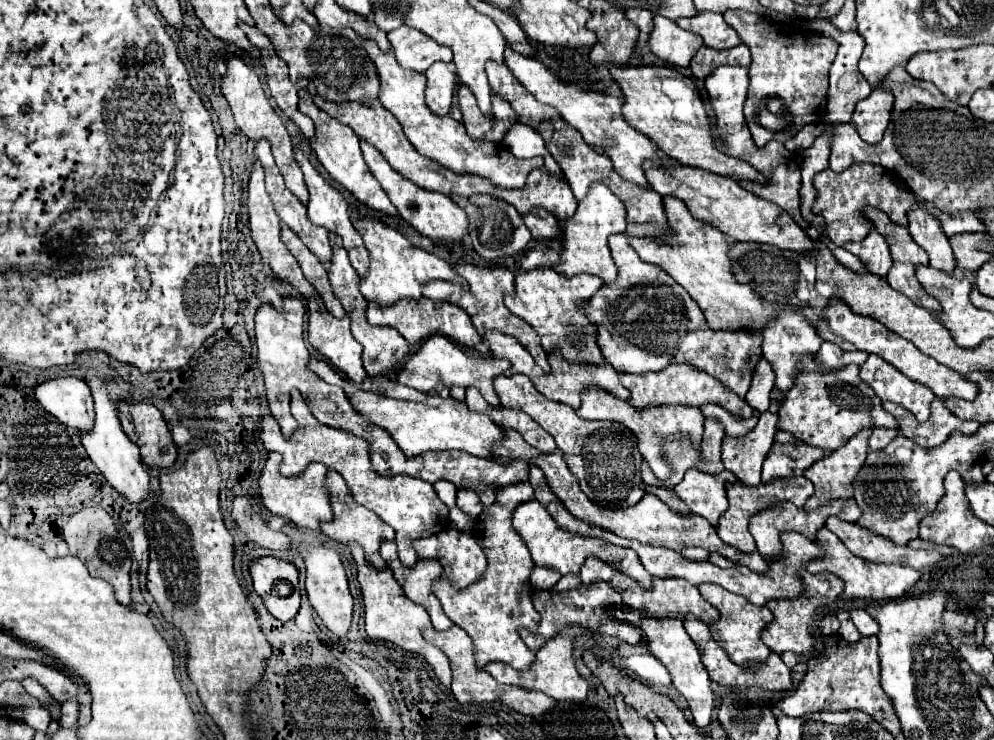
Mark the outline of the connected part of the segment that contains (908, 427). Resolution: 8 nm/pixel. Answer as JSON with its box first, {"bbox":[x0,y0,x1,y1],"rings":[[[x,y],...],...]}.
{"bbox":[884,398,978,448],"rings":[[[934,398],[932,400],[932,408],[930,408],[930,418],[922,424],[914,418],[912,412],[904,410],[902,406],[896,406],[894,402],[884,402],[884,410],[888,410],[896,422],[898,422],[898,428],[900,432],[924,446],[924,448],[936,448],[940,446],[952,432],[962,432],[962,434],[974,434],[978,430],[978,422],[976,420],[960,420],[956,418],[940,398]]]}

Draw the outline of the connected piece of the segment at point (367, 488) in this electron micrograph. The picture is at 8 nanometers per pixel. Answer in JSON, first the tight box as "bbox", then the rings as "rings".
{"bbox":[260,390,448,566],"rings":[[[292,390],[292,416],[298,422],[298,430],[290,436],[284,438],[272,412],[266,410],[262,416],[262,432],[260,432],[260,440],[264,444],[266,450],[276,450],[284,456],[282,464],[280,464],[280,474],[282,476],[296,476],[300,474],[310,462],[320,462],[332,470],[336,470],[338,474],[342,474],[342,478],[346,480],[352,498],[362,504],[368,506],[368,510],[376,512],[386,524],[390,524],[396,532],[396,546],[398,546],[398,558],[404,566],[412,566],[418,556],[416,550],[412,548],[412,542],[416,538],[428,538],[440,530],[444,530],[446,518],[448,518],[448,506],[436,496],[432,484],[412,478],[412,476],[392,476],[392,478],[384,478],[378,476],[372,470],[370,464],[370,454],[368,454],[368,444],[362,438],[356,438],[354,434],[348,432],[340,432],[340,430],[332,430],[328,426],[322,426],[310,412],[310,408],[306,406],[306,402],[302,400],[298,390]]]}

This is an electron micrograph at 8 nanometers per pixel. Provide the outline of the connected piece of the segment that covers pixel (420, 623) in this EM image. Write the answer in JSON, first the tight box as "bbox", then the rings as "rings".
{"bbox":[348,544,452,686],"rings":[[[348,544],[348,548],[350,548],[350,552],[356,560],[356,566],[358,566],[358,582],[362,586],[362,598],[364,598],[364,608],[366,608],[366,634],[372,640],[388,640],[408,652],[424,656],[426,662],[434,668],[438,680],[444,686],[450,686],[452,672],[450,672],[448,658],[444,656],[442,650],[438,650],[434,644],[426,642],[422,636],[422,630],[430,628],[430,618],[428,618],[428,612],[424,610],[424,606],[406,598],[402,586],[394,580],[390,568],[376,570],[374,566],[370,566],[364,558],[364,550],[360,550],[358,544]]]}

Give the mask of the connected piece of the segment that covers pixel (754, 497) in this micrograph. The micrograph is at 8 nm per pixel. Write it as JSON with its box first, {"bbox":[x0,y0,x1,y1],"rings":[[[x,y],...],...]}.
{"bbox":[718,476,814,552],"rings":[[[792,476],[792,478],[776,478],[772,482],[762,482],[758,486],[744,486],[742,482],[734,482],[726,486],[726,492],[728,492],[728,510],[720,516],[718,520],[718,536],[728,544],[728,546],[734,546],[736,550],[740,552],[754,552],[756,550],[756,542],[752,538],[752,534],[748,532],[748,520],[752,514],[764,510],[764,508],[770,508],[770,506],[776,506],[780,502],[794,502],[798,508],[804,506],[804,502],[812,496],[814,492],[814,486],[804,478],[804,476]]]}

